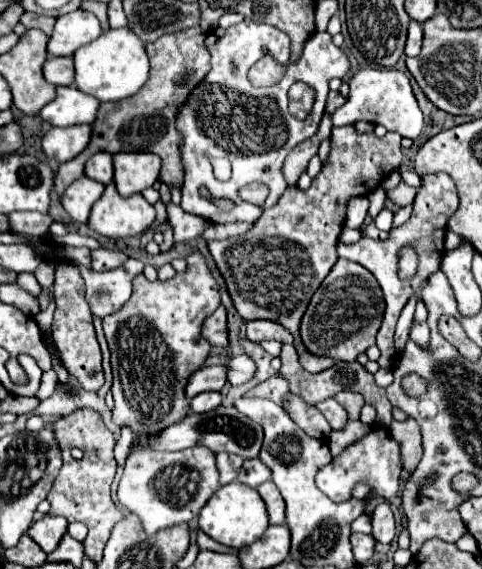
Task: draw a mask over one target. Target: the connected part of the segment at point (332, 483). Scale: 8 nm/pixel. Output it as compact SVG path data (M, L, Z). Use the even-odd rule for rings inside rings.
M371 425L371 431L365 437L361 437L355 443L351 443L345 451L341 451L341 455L333 457L333 461L329 465L325 465L317 473L315 483L333 501L349 499L353 487L357 483L361 483L361 481L365 481L367 487L371 491L375 491L377 495L391 497L391 495L397 495L397 491L399 491L401 469L403 467L401 467L401 449L399 449L399 443L391 437L389 429L385 429L381 425Z

